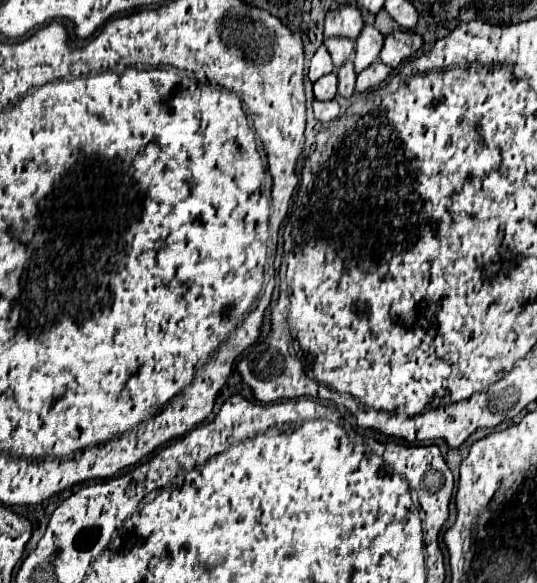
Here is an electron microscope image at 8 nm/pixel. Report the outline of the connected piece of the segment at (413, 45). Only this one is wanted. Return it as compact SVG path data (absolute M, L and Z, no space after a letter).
M392 30L384 38L380 60L392 68L398 68L398 64L408 56L412 56L420 46L422 46L422 38L418 34L406 30Z

